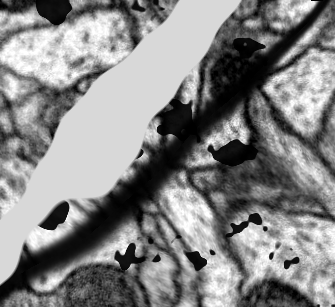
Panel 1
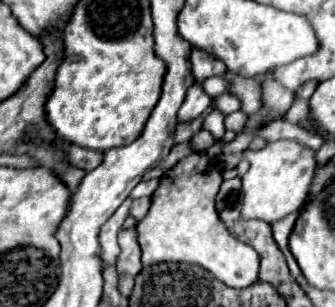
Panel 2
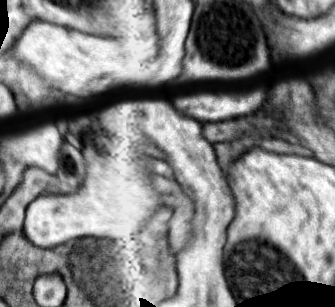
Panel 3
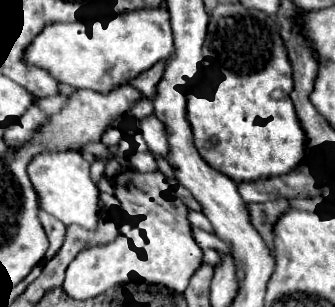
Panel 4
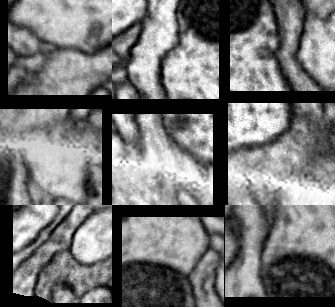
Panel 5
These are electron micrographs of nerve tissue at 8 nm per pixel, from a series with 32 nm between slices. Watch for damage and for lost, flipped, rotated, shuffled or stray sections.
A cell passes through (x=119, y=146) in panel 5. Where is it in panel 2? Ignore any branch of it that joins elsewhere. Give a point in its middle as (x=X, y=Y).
(x=200, y=142)

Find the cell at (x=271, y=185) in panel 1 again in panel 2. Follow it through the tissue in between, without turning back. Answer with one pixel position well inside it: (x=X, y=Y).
(x=17, y=125)

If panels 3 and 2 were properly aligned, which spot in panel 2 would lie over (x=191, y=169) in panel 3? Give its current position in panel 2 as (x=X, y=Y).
(x=105, y=195)

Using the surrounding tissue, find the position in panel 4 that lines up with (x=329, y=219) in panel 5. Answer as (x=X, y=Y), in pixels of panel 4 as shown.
(x=333, y=258)

